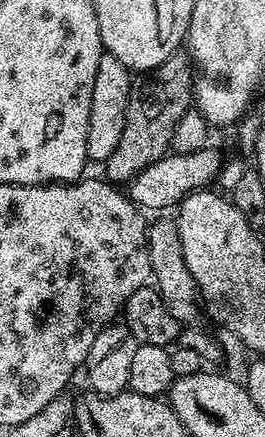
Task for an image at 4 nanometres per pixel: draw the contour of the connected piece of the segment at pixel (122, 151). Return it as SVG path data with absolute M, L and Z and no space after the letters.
M179 50L160 66L139 72L131 79L124 134L120 138L120 146L116 146L116 150L112 150L110 157L104 161L107 181L129 182L150 163L170 152L172 130L176 130L176 122L180 122L184 113L192 108L194 74L189 55Z

